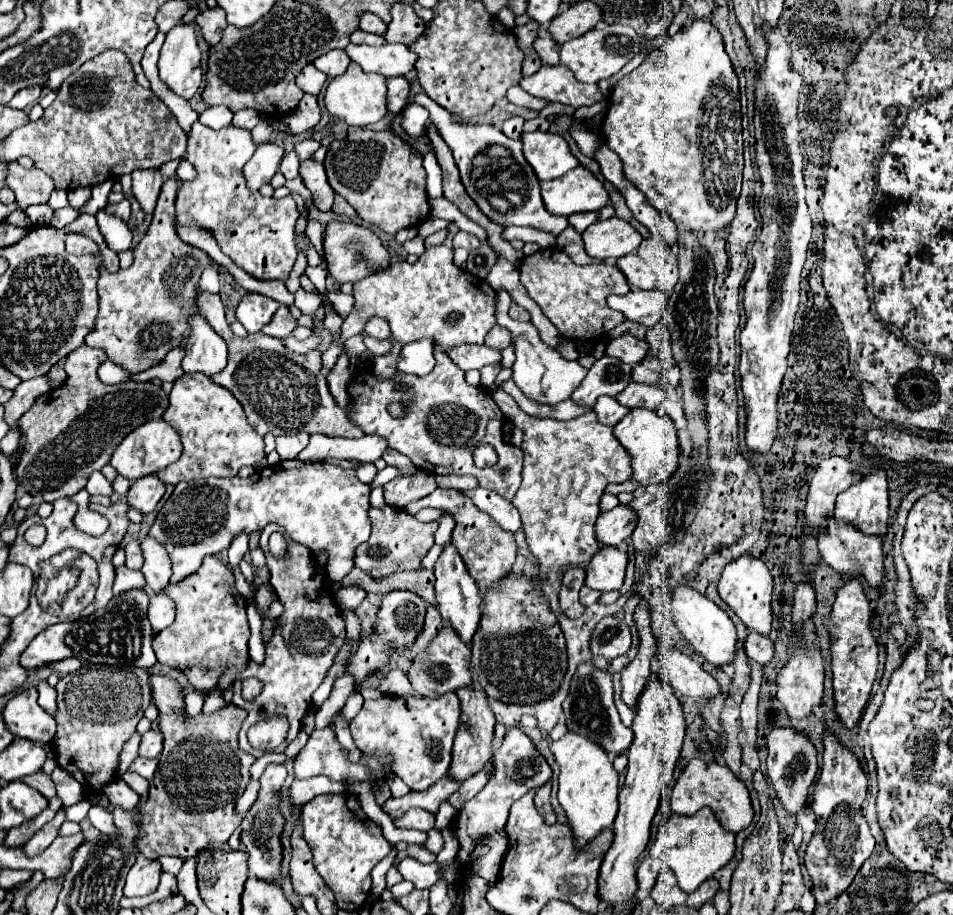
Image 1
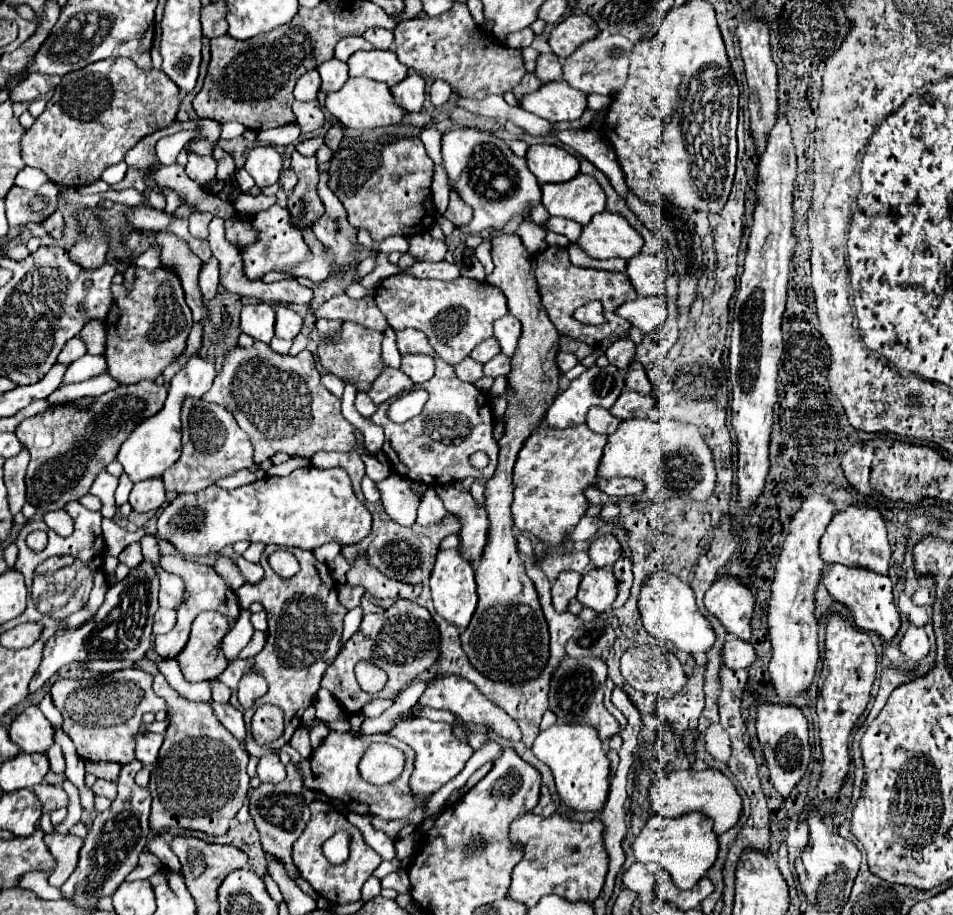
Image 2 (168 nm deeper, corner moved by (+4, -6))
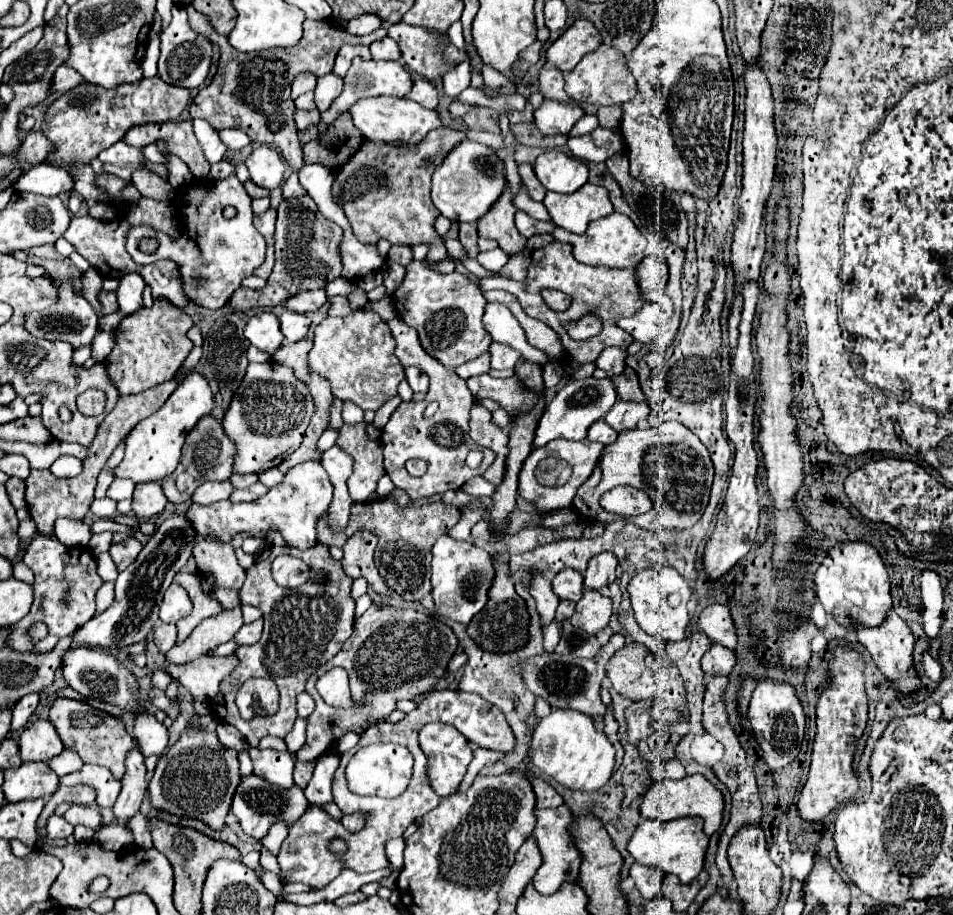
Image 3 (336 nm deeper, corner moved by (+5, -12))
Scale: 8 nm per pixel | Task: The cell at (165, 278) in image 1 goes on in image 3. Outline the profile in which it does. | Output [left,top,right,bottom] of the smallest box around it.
[105,298,193,394]

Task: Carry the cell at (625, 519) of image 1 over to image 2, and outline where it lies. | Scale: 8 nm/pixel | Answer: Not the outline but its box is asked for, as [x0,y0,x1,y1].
[590,536,622,568]

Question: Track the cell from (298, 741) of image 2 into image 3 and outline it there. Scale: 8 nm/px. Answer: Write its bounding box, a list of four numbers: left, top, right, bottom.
[231,774,309,838]

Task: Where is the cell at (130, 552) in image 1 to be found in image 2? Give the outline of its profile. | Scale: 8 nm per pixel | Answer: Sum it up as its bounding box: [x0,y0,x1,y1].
[118,542,142,568]

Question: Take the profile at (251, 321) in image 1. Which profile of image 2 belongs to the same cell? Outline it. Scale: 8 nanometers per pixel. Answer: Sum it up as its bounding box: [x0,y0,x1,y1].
[240,304,274,344]

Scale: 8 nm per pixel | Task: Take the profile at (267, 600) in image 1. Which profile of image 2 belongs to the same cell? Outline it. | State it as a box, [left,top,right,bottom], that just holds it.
[236,556,264,584]

